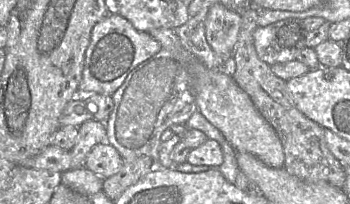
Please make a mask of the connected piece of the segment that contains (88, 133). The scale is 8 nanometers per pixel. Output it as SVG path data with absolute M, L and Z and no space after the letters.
M91 119L79 126L78 130L77 142L70 150L71 169L85 167L85 160L90 150L106 141L106 125L103 122Z

